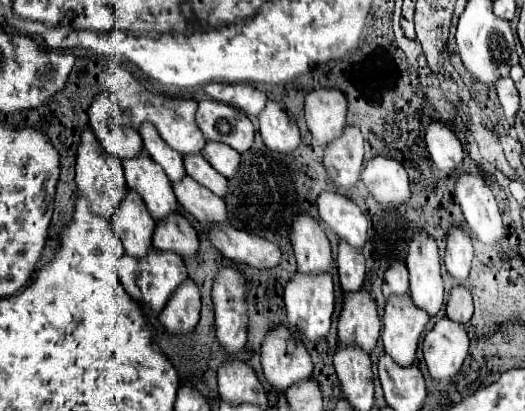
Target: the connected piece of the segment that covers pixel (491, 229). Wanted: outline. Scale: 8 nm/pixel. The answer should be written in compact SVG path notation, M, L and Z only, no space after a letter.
M460 171L456 175L456 197L474 237L488 245L502 239L500 211L488 183L480 173Z

